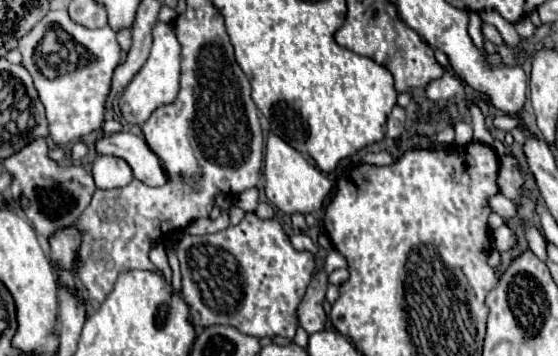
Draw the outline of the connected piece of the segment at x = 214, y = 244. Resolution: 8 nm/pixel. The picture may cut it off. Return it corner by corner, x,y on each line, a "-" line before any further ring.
249,213
239,225
231,225
211,235
185,235
177,241
177,257
181,263
183,289
181,297
189,307
189,321
201,329
209,325
231,325
253,337
287,337
293,339
299,323
295,311
315,271
313,255
293,249
287,233
275,219
259,219

